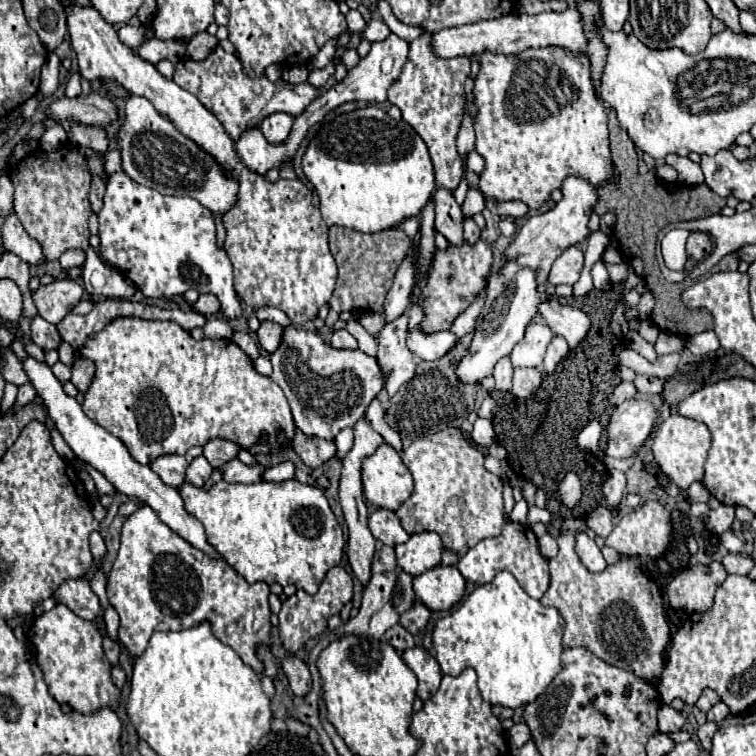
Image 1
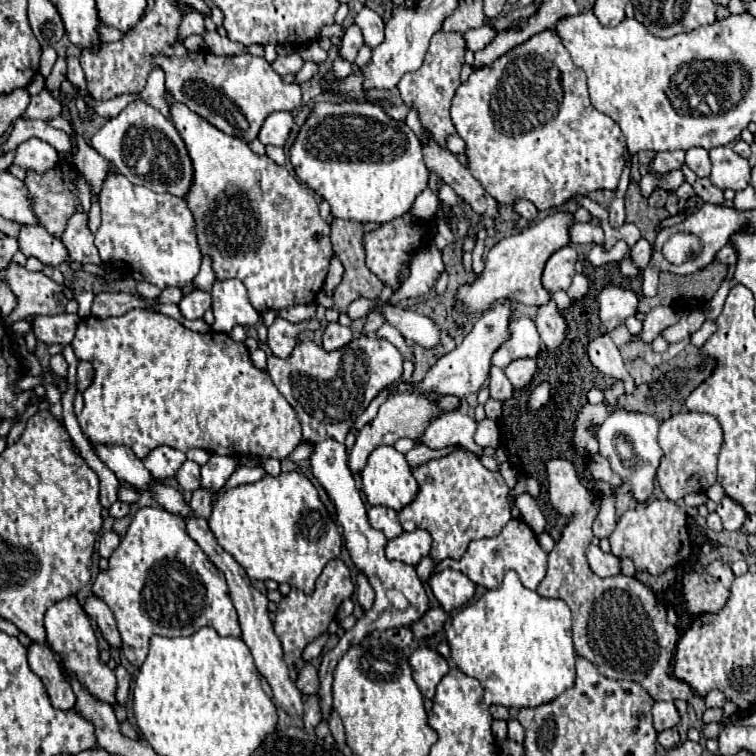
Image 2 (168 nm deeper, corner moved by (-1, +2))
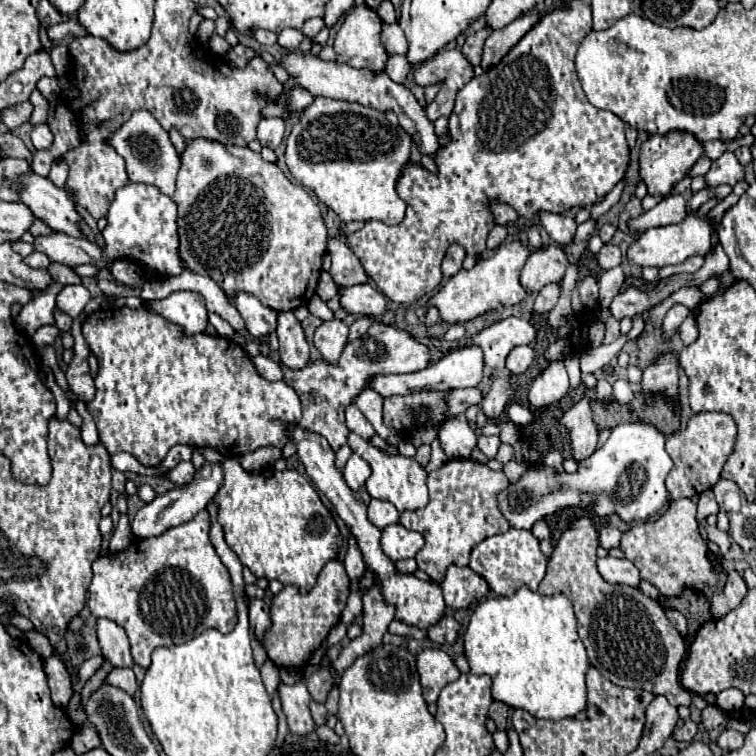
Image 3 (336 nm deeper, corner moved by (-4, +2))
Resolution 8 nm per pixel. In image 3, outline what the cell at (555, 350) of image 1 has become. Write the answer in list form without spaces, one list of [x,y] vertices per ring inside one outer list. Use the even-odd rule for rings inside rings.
[[[559,285],[543,287],[543,291],[539,291],[535,297],[535,313],[547,315],[555,307],[557,299],[559,299]]]

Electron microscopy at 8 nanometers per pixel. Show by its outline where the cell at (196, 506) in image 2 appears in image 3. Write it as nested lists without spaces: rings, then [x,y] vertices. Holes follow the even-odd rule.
[[[199,511],[191,521],[171,527],[165,533],[149,539],[135,539],[125,551],[99,557],[93,563],[93,581],[89,585],[87,605],[91,613],[113,619],[129,637],[133,661],[141,667],[151,665],[151,651],[161,645],[179,645],[195,639],[205,629],[217,629],[229,633],[237,625],[237,603],[233,597],[233,585],[227,567],[217,557],[209,541],[209,513]]]

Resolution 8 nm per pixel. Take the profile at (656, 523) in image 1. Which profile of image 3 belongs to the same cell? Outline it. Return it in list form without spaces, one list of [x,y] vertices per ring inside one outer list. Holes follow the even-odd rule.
[[[677,499],[667,507],[667,511],[655,519],[631,525],[619,543],[625,557],[639,569],[641,577],[655,585],[663,595],[679,595],[683,587],[703,589],[713,585],[719,577],[707,557],[707,545],[699,535],[699,525],[695,519],[695,503],[691,499]]]

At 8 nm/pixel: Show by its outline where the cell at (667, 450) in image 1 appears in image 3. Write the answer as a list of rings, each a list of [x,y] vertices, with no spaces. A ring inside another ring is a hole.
[[[695,413],[683,431],[667,435],[665,449],[673,459],[673,469],[667,475],[667,491],[671,499],[693,497],[695,493],[713,489],[727,457],[733,451],[735,435],[735,421],[727,413]]]

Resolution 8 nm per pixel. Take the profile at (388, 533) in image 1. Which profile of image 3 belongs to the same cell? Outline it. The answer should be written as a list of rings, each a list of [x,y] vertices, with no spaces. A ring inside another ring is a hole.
[[[371,499],[371,503],[367,505],[367,515],[377,529],[385,529],[389,525],[399,523],[399,511],[389,501]]]

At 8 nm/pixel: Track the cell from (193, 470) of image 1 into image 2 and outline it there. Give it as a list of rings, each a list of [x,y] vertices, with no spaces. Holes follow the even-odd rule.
[[[184,461],[184,465],[178,469],[176,473],[176,481],[180,483],[180,487],[196,487],[200,485],[200,465],[194,461]]]

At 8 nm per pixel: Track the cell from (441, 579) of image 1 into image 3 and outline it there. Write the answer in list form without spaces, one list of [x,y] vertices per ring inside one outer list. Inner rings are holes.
[[[451,565],[445,579],[439,583],[445,603],[451,609],[467,609],[471,603],[483,599],[489,593],[489,585],[483,577],[473,573],[469,567]]]

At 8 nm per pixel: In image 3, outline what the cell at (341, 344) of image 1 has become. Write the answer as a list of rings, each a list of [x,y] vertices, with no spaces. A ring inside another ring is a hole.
[[[333,319],[317,327],[313,343],[319,349],[319,353],[323,355],[323,359],[327,359],[329,363],[335,363],[347,343],[347,337],[349,337],[349,327],[343,321]]]

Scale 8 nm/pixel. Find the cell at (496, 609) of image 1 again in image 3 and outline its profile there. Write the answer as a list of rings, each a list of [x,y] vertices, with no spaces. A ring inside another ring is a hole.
[[[519,587],[511,597],[491,597],[491,599],[485,599],[483,603],[479,603],[469,619],[469,625],[463,633],[463,649],[465,649],[465,657],[467,657],[467,663],[471,667],[471,673],[475,675],[489,675],[493,679],[493,699],[495,701],[501,701],[501,703],[507,703],[509,707],[515,707],[515,709],[525,709],[529,711],[531,715],[539,717],[539,719],[563,719],[563,717],[569,717],[569,715],[577,715],[579,711],[583,711],[585,707],[585,697],[587,697],[587,689],[585,689],[585,671],[589,667],[589,659],[587,659],[587,651],[577,635],[577,621],[575,621],[575,615],[573,615],[573,605],[571,601],[565,597],[565,595],[553,595],[553,597],[543,597],[535,591],[531,591],[529,587]]]

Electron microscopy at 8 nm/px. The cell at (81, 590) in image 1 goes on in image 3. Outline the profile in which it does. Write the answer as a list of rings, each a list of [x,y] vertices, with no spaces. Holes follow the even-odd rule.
[[[101,617],[97,619],[97,637],[103,651],[103,657],[113,667],[133,667],[133,659],[129,653],[129,641],[121,625],[115,621]]]

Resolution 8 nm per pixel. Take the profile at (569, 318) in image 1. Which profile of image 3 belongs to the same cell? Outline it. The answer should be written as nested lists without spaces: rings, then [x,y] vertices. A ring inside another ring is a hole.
[[[521,241],[501,243],[491,257],[477,261],[477,265],[469,271],[461,269],[457,275],[453,275],[445,283],[445,287],[429,299],[429,305],[439,307],[443,321],[465,323],[465,321],[471,321],[471,319],[487,313],[487,311],[521,303],[523,299],[529,297],[527,289],[521,283],[521,271],[531,253],[533,253],[533,249]]]

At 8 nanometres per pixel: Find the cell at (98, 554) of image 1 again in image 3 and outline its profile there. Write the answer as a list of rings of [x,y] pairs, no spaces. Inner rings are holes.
[[[205,463],[195,473],[195,479],[187,487],[177,487],[177,489],[171,489],[171,491],[167,491],[163,495],[157,495],[151,503],[147,503],[143,509],[139,509],[135,519],[131,521],[131,533],[135,537],[143,539],[143,537],[161,535],[169,527],[175,527],[175,525],[191,521],[217,495],[221,485],[223,485],[223,467],[221,467],[221,463]]]

